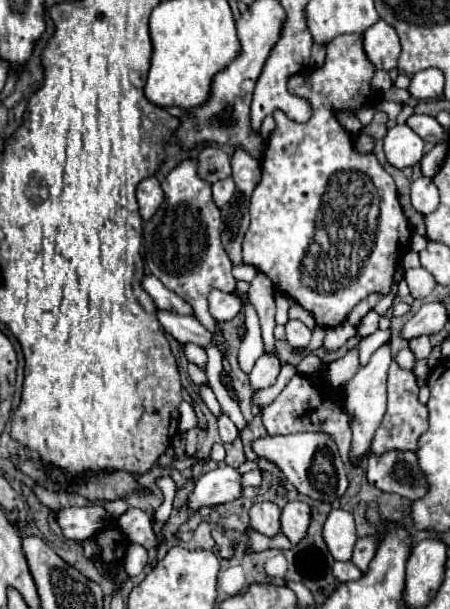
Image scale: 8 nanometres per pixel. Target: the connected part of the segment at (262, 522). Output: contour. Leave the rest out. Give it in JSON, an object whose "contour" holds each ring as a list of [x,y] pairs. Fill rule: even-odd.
{"contour":[[[257,502],[249,508],[249,524],[265,536],[275,536],[281,532],[281,508],[273,502]]]}

